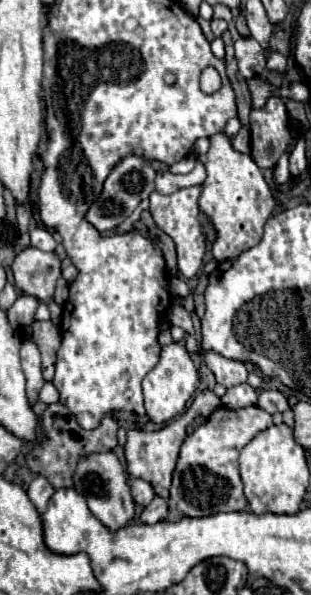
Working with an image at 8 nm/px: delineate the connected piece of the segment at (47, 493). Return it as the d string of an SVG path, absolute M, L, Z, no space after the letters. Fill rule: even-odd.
M36 477L28 487L28 497L34 503L34 507L38 509L38 513L46 511L46 505L48 505L52 493L54 493L54 487L46 481L46 477Z

